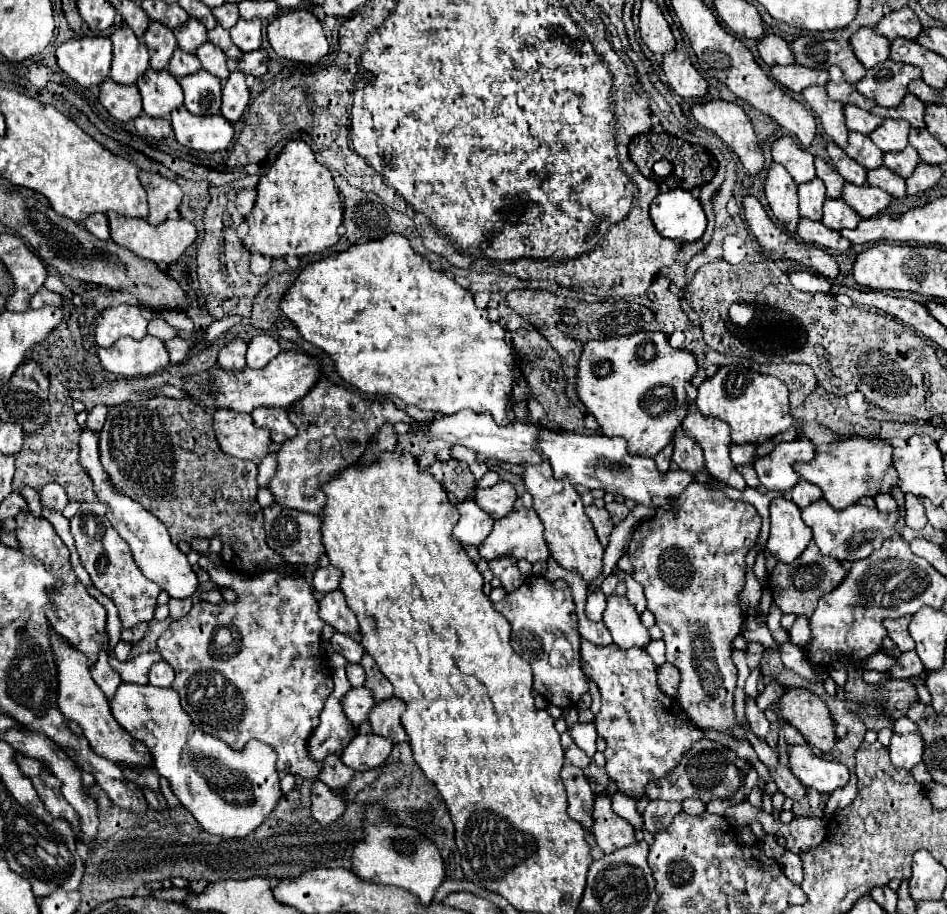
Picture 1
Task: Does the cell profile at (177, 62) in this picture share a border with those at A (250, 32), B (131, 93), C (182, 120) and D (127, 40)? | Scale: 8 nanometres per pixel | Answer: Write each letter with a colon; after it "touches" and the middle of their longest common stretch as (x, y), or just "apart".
A: apart
B: apart
C: apart
D: apart

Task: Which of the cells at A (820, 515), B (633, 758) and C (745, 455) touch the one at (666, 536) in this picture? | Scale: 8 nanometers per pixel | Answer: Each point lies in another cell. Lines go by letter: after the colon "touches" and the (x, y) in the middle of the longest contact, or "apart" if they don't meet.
A: apart
B: touches (686, 714)
C: apart

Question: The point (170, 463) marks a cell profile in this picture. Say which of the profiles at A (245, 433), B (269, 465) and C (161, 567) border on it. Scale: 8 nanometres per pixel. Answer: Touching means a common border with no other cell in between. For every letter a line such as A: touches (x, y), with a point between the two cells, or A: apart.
A: touches (220, 446)
B: touches (257, 475)
C: touches (130, 497)

